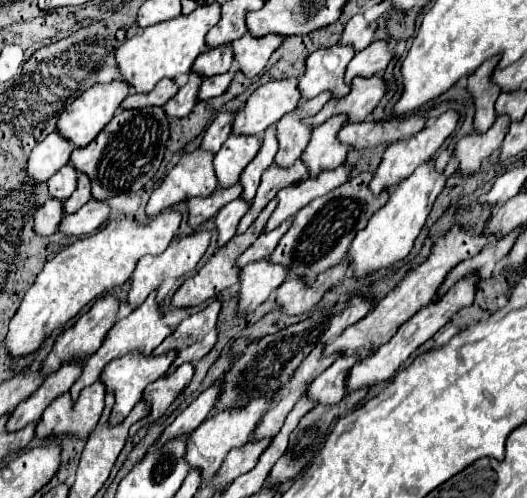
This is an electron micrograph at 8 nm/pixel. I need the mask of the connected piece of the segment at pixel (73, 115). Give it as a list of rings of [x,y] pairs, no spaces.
[[[113,79],[111,83],[97,83],[93,87],[89,87],[87,91],[83,91],[73,103],[69,103],[65,107],[65,111],[59,117],[57,123],[57,131],[63,137],[69,137],[69,141],[73,141],[75,147],[85,147],[89,141],[93,141],[99,131],[113,119],[115,111],[119,109],[121,101],[131,93],[129,83],[123,79]]]

